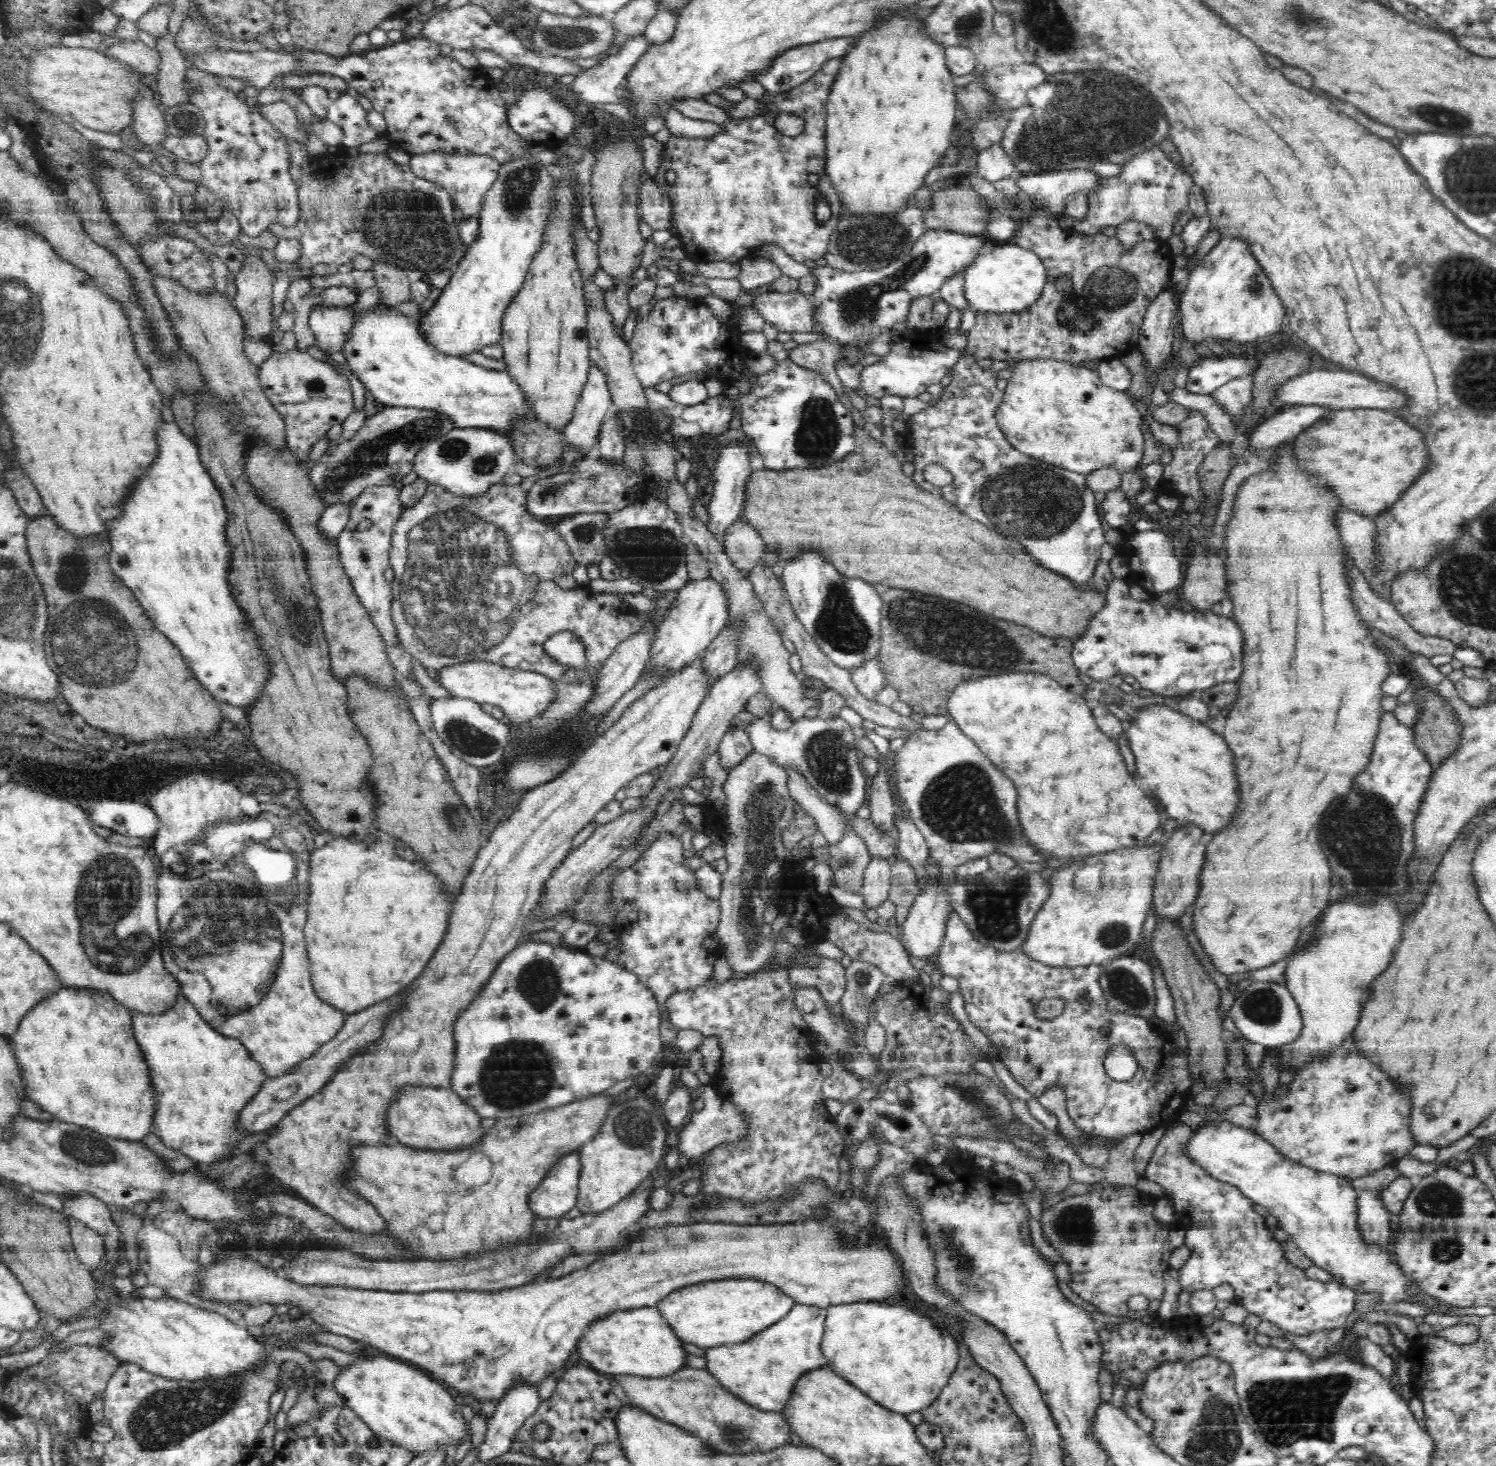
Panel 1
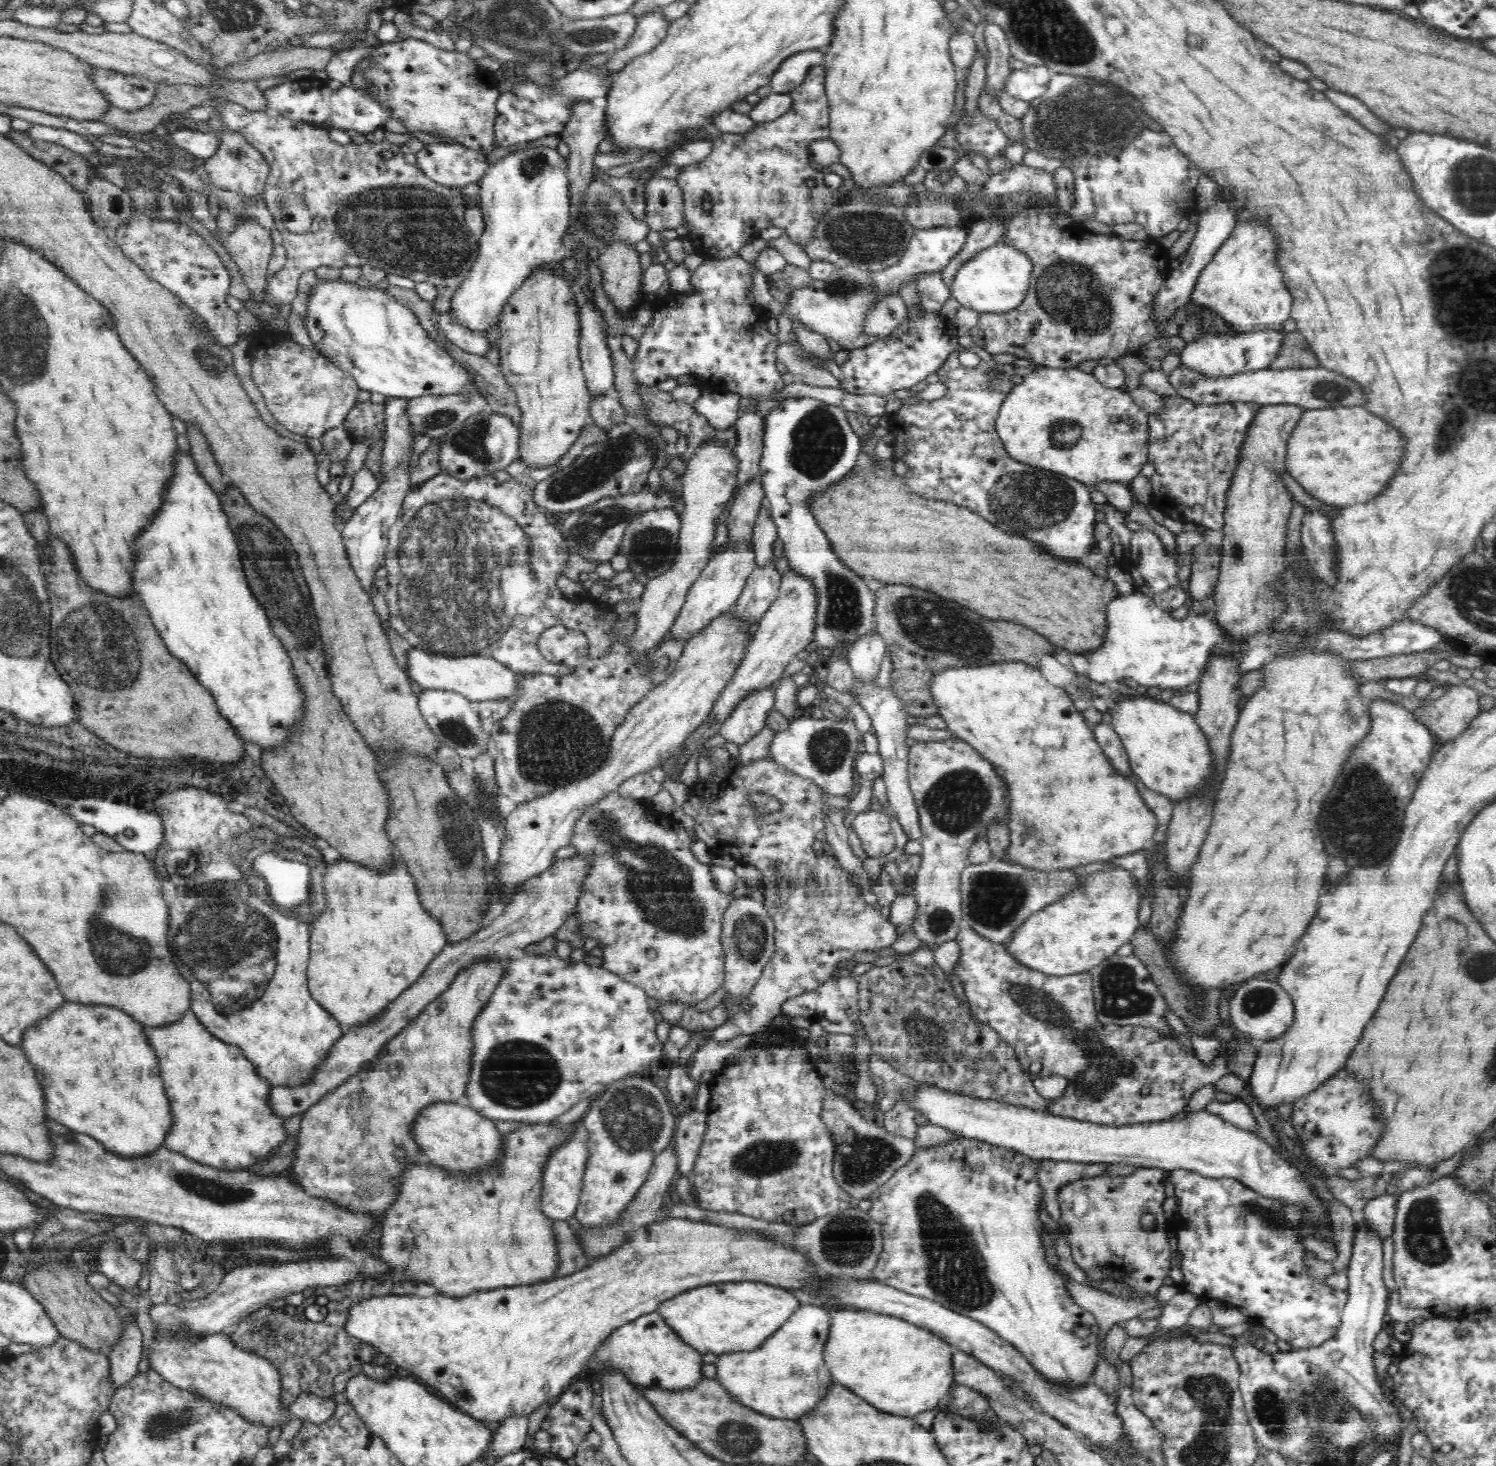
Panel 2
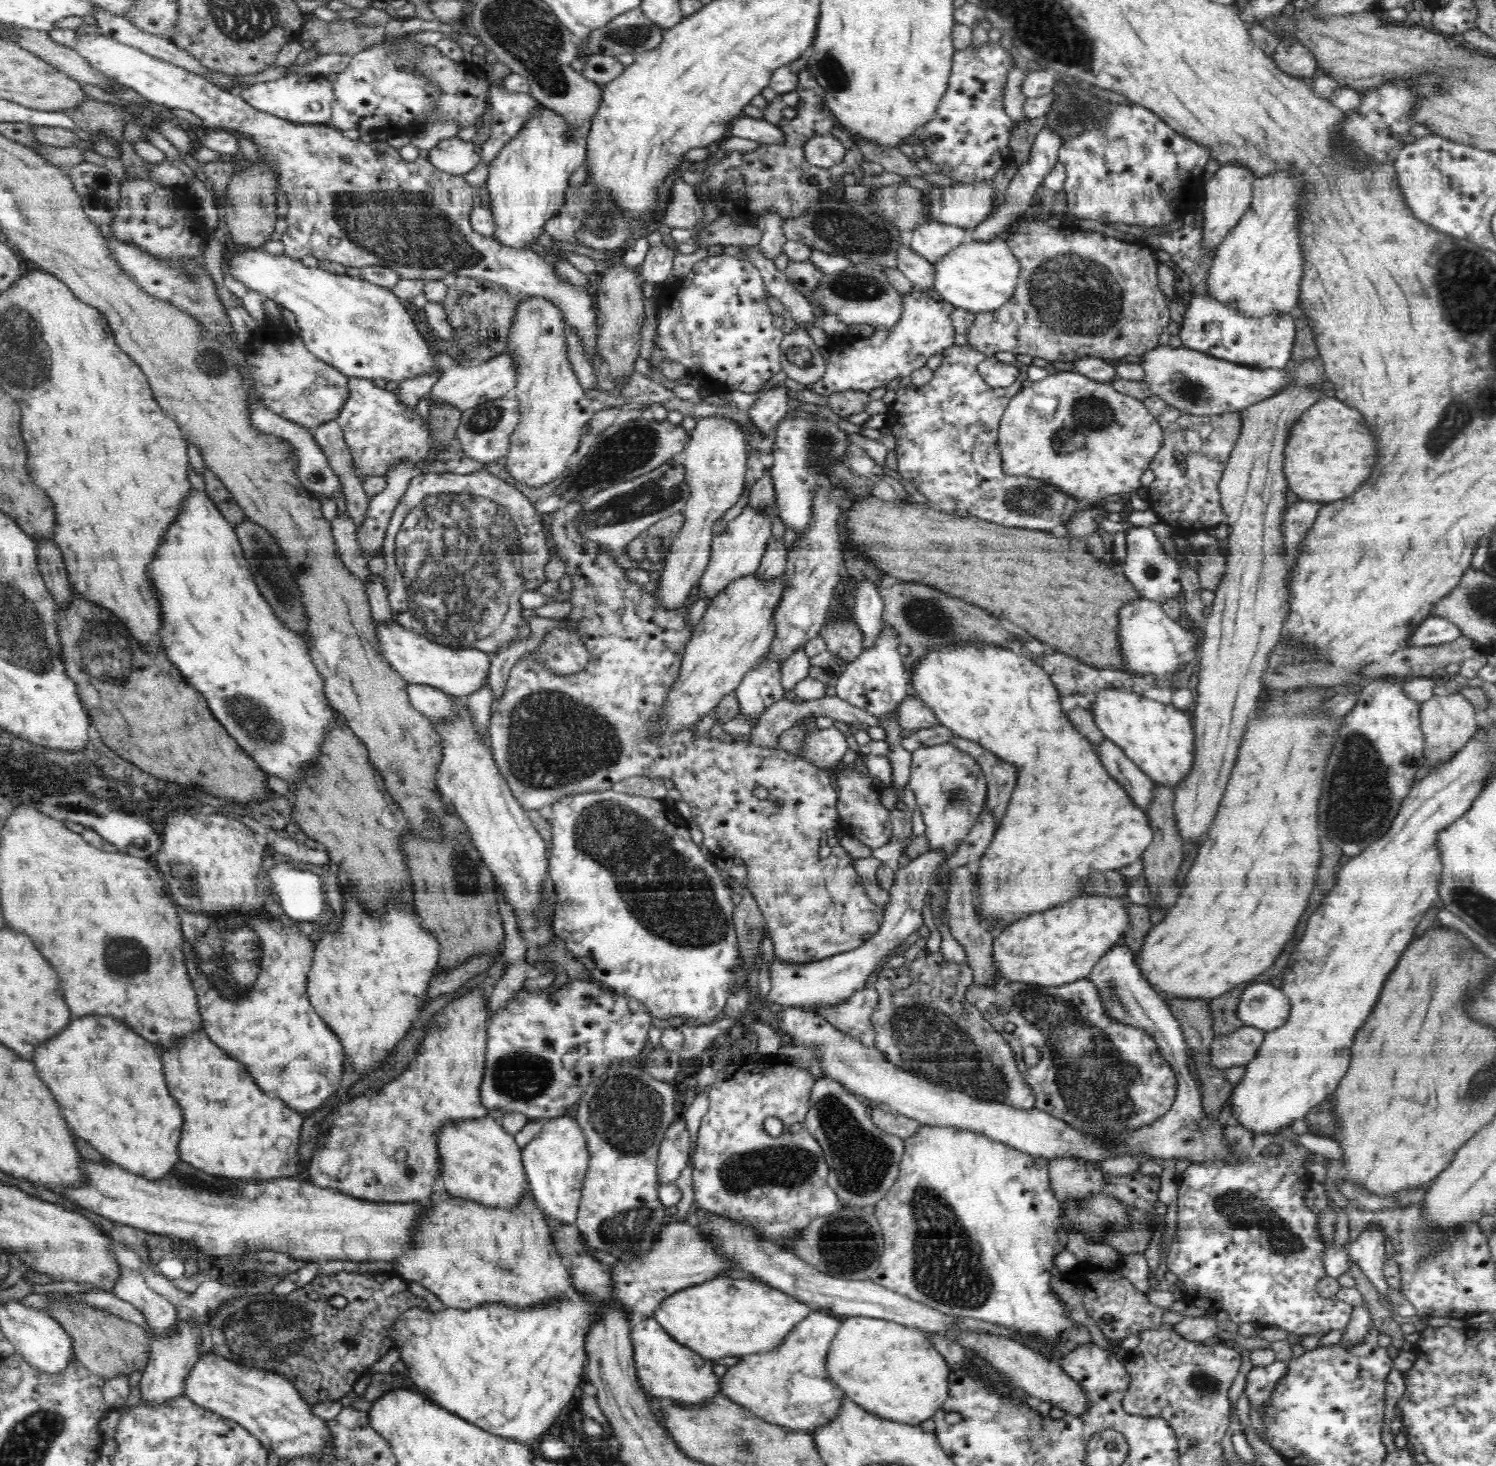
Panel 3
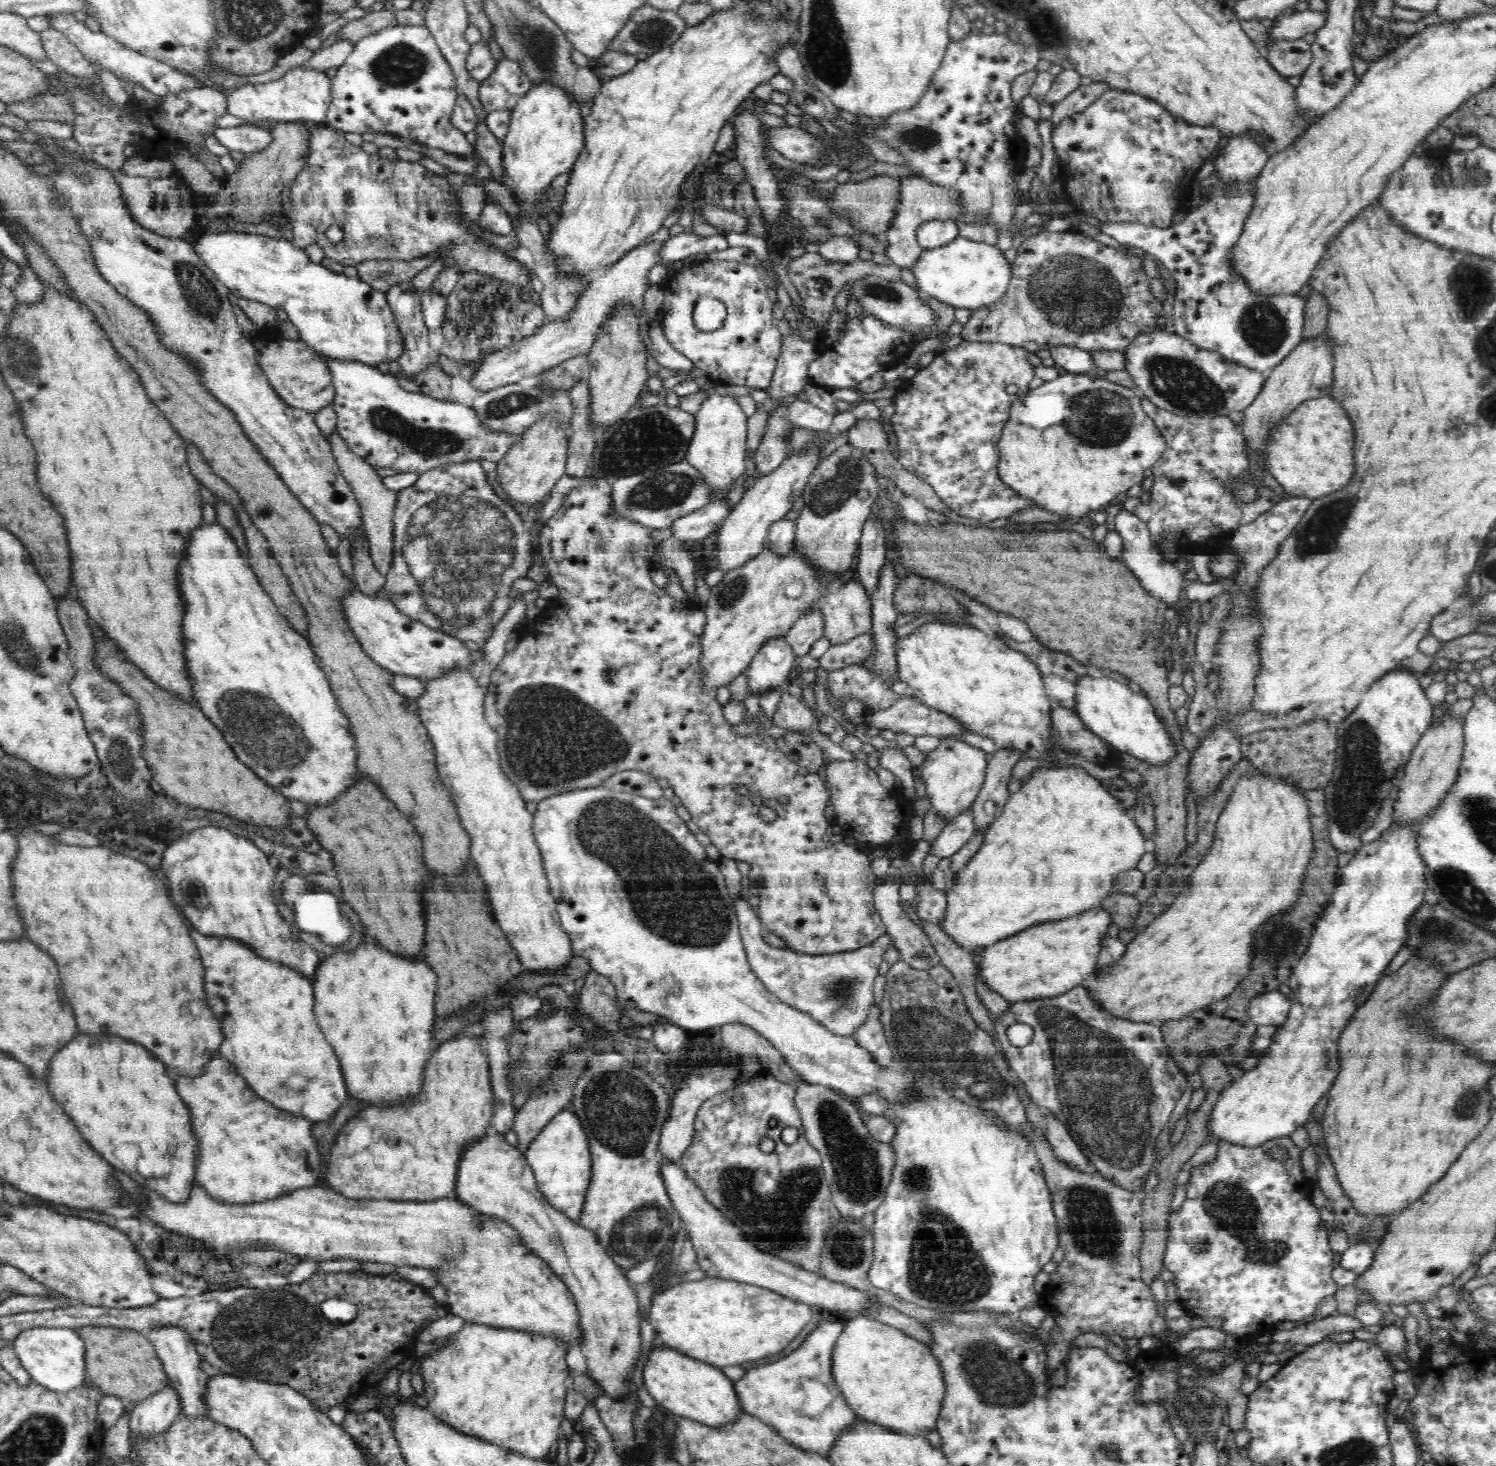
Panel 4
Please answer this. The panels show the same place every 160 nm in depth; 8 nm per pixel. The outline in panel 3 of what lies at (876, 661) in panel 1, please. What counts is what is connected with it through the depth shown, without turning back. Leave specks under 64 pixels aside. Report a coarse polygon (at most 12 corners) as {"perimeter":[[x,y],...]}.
{"perimeter":[[872,580],[857,588],[852,616],[875,645],[884,626],[883,601]]}

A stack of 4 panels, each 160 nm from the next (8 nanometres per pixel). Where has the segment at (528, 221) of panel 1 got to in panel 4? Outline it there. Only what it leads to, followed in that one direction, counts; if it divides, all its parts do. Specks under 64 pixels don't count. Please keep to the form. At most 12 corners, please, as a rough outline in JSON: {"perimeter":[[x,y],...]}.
{"perimeter":[[548,80],[511,110],[502,168],[530,206],[585,143],[573,96]]}

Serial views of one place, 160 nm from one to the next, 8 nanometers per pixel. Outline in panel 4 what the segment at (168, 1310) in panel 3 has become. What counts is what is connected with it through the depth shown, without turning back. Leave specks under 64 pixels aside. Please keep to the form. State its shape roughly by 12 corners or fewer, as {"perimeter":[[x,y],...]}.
{"perimeter":[[177,1326],[145,1334],[187,1416],[208,1416],[207,1374]]}

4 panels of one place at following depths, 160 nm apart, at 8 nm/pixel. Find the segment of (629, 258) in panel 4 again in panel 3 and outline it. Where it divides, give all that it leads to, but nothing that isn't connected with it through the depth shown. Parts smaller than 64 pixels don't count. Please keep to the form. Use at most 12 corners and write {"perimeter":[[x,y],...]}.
{"perimeter":[[508,352],[439,376],[432,406],[468,410],[510,395],[516,372]]}

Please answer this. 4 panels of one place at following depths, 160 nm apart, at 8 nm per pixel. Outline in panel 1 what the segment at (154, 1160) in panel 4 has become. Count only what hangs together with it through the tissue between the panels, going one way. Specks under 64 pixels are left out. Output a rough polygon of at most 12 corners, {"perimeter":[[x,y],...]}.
{"perimeter":[[62,988],[14,1036],[24,1096],[55,1120],[152,1133],[132,1012]]}

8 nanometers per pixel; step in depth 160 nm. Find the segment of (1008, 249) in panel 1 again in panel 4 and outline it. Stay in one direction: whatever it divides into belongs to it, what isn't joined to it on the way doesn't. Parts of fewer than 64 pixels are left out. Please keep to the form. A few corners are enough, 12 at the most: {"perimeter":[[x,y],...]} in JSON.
{"perimeter":[[960,235],[923,249],[917,288],[956,308],[1007,292],[1011,264],[996,245]]}

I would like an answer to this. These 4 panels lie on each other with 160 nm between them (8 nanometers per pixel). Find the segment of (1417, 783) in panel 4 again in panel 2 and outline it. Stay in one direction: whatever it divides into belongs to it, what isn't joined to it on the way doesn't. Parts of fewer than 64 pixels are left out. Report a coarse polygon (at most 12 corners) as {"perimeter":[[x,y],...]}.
{"perimeter":[[1382,681],[1364,683],[1364,701],[1404,705],[1447,743],[1480,714],[1480,694],[1449,686],[1430,701],[1394,694]]}

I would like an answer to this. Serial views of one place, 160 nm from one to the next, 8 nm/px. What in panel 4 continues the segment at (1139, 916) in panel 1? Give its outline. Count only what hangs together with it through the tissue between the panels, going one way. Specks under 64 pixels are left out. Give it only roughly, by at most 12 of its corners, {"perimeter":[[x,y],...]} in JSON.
{"perimeter":[[1099,905],[986,948],[980,979],[1009,1003],[1096,972]]}

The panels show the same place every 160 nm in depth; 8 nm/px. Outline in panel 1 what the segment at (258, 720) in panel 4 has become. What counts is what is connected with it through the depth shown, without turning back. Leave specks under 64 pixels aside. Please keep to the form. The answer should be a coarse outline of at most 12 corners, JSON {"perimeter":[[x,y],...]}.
{"perimeter":[[178,423],[109,564],[219,702],[264,662],[228,584],[228,522]]}

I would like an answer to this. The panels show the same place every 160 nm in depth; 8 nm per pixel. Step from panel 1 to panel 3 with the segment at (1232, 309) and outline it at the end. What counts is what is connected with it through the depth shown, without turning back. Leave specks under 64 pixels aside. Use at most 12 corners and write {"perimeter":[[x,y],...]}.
{"perimeter":[[1253,181],[1203,288],[1241,316],[1299,304],[1296,186]]}

